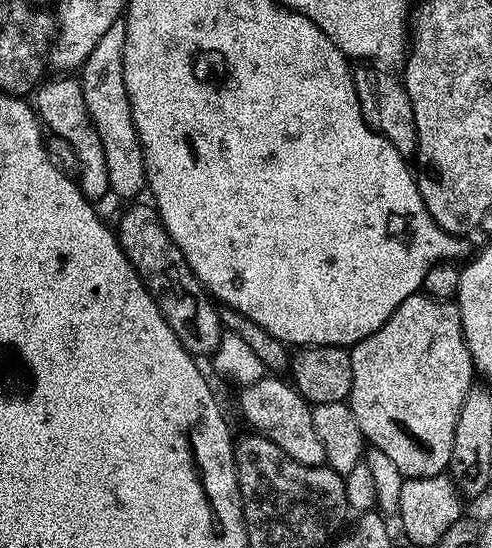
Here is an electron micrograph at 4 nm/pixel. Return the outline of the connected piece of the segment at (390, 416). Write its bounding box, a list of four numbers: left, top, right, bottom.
[348,294,476,478]

